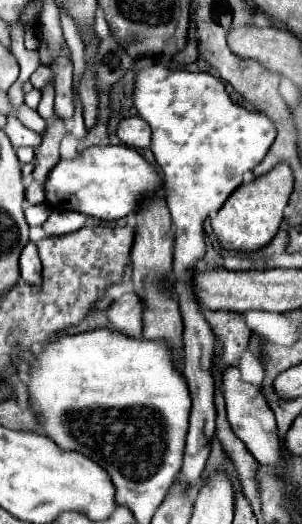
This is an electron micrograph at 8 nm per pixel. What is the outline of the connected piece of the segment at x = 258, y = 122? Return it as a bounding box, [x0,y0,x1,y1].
[135,57,275,493]

